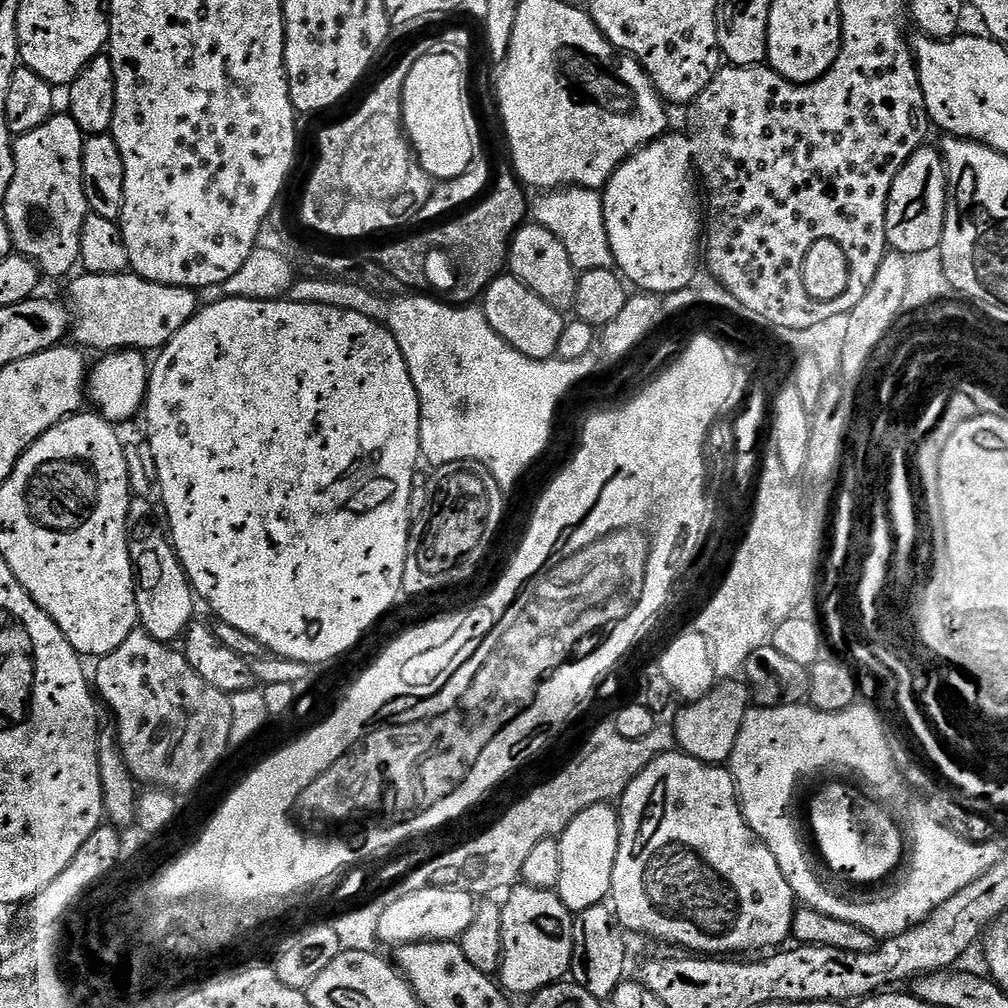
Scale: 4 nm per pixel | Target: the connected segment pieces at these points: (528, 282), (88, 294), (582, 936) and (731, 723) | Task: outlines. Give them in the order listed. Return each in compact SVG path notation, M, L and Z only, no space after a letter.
M528 222L521 226L512 237L512 249L508 252L507 271L519 280L538 298L550 302L550 306L561 310L568 310L576 303L576 281L578 273L570 262L570 254L566 254L566 246L550 234L540 224Z
M84 272L69 286L68 296L72 299L70 312L74 317L70 324L71 339L76 339L73 341L85 349L97 348L100 354L148 348L159 350L172 341L174 334L178 334L198 310L197 293L193 289L152 284L128 272Z
M611 903L595 904L578 913L574 920L574 954L570 976L594 998L607 1001L614 990L626 979L624 967L628 964L628 944L624 941L625 929L620 927L616 909Z
M725 679L703 696L685 705L672 722L676 743L681 751L704 764L722 764L732 757L745 714L750 710L751 689L739 679Z

